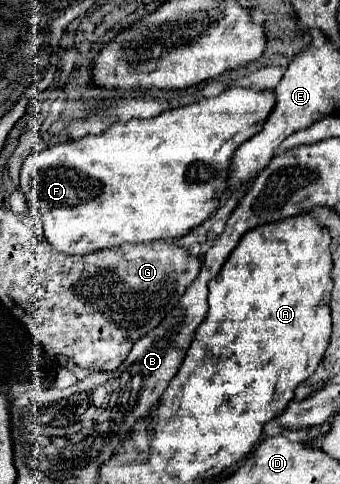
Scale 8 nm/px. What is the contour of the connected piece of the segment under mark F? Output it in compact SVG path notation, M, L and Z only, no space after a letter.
M232 86L216 98L166 110L148 120L116 122L104 134L88 134L76 142L62 142L44 152L30 154L20 172L20 192L26 196L32 212L42 216L50 244L64 254L86 254L126 242L186 236L216 212L220 196L228 190L226 182L236 148L262 130L274 102L274 90Z

